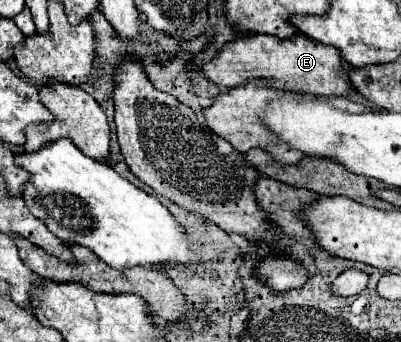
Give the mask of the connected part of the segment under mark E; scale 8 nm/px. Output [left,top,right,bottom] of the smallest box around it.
[201,33,351,97]

